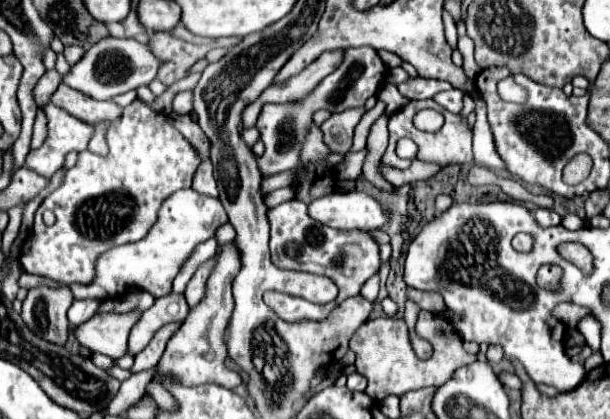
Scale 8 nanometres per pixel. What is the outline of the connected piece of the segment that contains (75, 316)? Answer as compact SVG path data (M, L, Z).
M91 299L75 301L75 305L69 307L69 323L71 323L71 327L77 327L77 325L85 323L87 319L91 319L97 307L99 307L99 301L91 301Z

